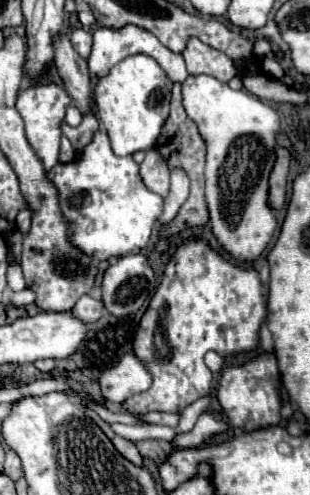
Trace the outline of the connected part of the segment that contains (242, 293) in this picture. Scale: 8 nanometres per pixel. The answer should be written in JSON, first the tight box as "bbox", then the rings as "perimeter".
{"bbox":[123,241,267,413],"perimeter":[[[185,241],[167,263],[163,271],[163,281],[149,301],[149,307],[139,323],[139,333],[133,339],[133,353],[147,367],[153,383],[145,393],[129,397],[123,407],[129,413],[179,413],[195,399],[207,395],[211,389],[211,373],[209,367],[203,363],[203,355],[209,349],[217,351],[219,355],[231,355],[257,347],[259,327],[267,315],[263,291],[265,287],[257,271],[245,271],[237,265],[231,265],[229,261],[219,257],[205,241]]]}

